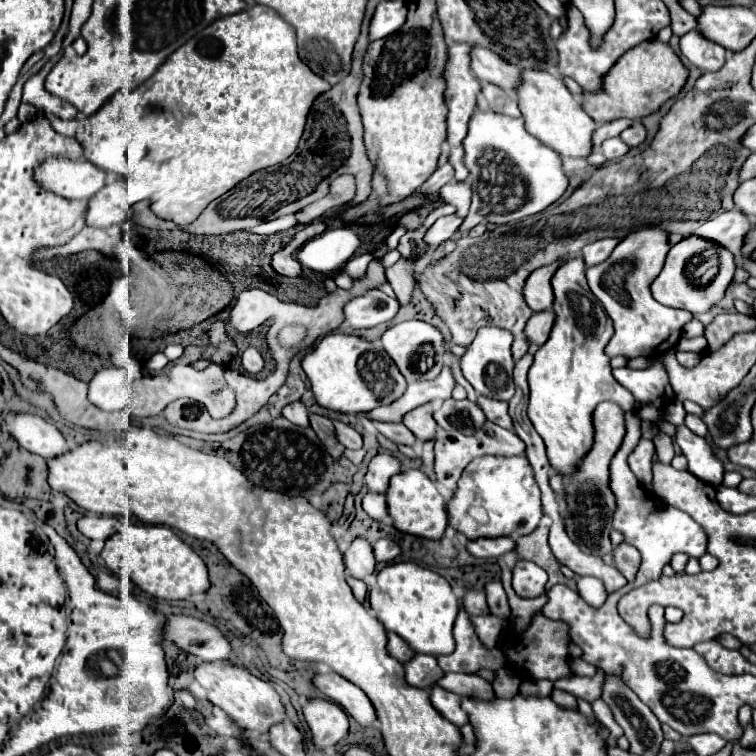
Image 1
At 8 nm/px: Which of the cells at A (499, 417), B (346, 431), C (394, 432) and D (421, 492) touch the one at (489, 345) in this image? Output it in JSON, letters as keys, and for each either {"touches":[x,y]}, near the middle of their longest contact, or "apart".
{"A":{"touches":[493,398]},"B":"apart","C":"apart","D":"apart"}

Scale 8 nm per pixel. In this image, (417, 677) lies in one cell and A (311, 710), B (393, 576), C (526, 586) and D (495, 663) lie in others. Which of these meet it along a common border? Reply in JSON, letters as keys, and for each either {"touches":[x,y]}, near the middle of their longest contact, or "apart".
{"A":"apart","B":{"touches":[427,653]},"C":"apart","D":{"touches":[439,665]}}

